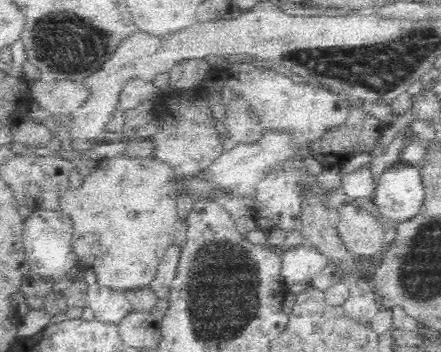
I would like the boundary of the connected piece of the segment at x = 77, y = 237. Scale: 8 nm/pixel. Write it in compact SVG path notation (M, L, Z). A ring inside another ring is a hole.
M123 152L116 157L103 159L101 162L97 162L96 170L90 175L83 177L83 183L80 186L69 186L66 190L63 190L59 196L60 210L69 216L72 221L73 228L73 247L72 252L77 257L78 265L91 267L96 275L96 282L99 285L115 289L115 290L133 290L141 286L149 286L149 283L155 279L155 273L157 273L157 265L161 263L167 247L173 243L173 233L175 233L175 224L177 223L177 187L179 187L179 177L175 175L175 171L161 159L153 159L153 157L123 157ZM109 163L109 169L113 173L117 173L121 177L121 181L105 181L105 165Z

